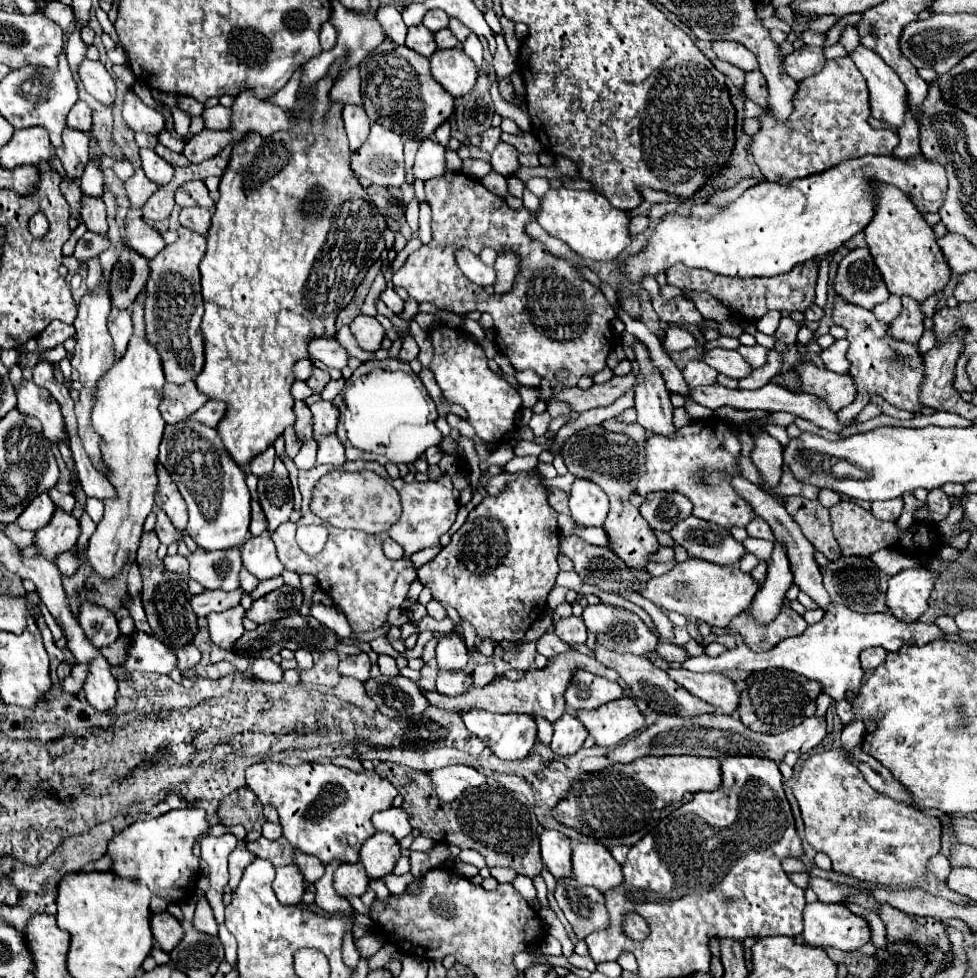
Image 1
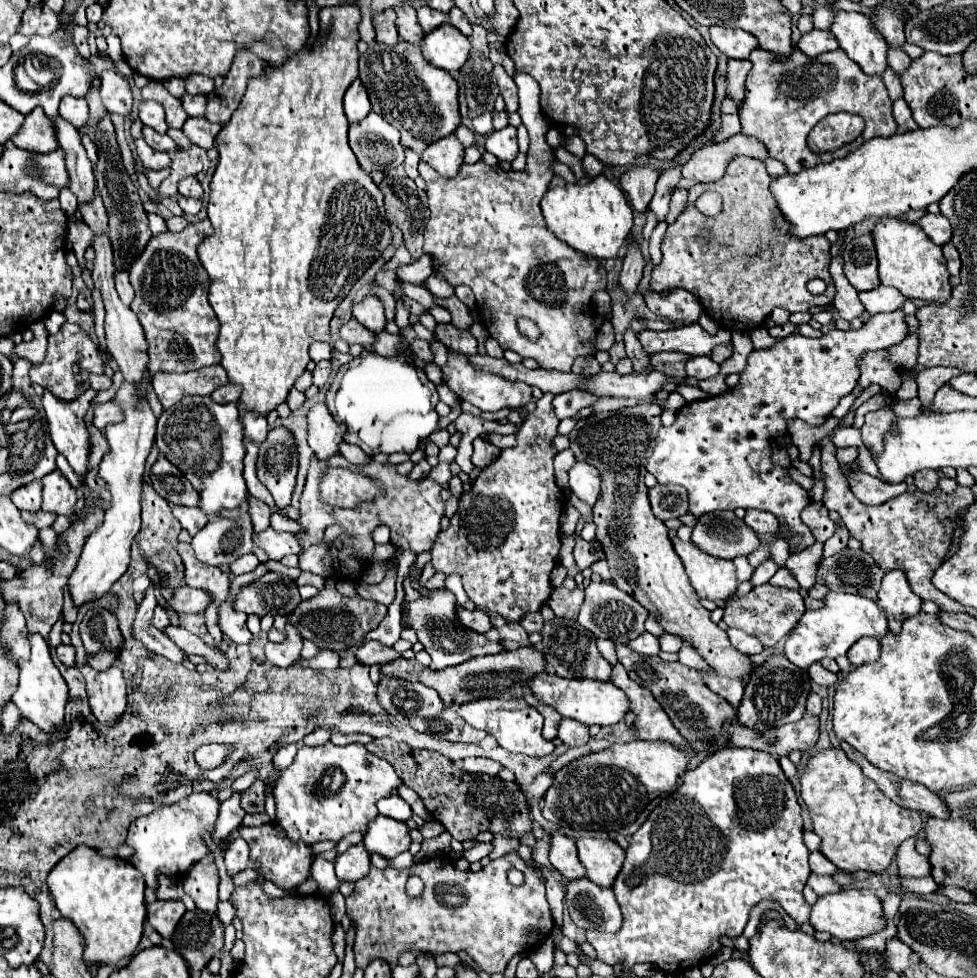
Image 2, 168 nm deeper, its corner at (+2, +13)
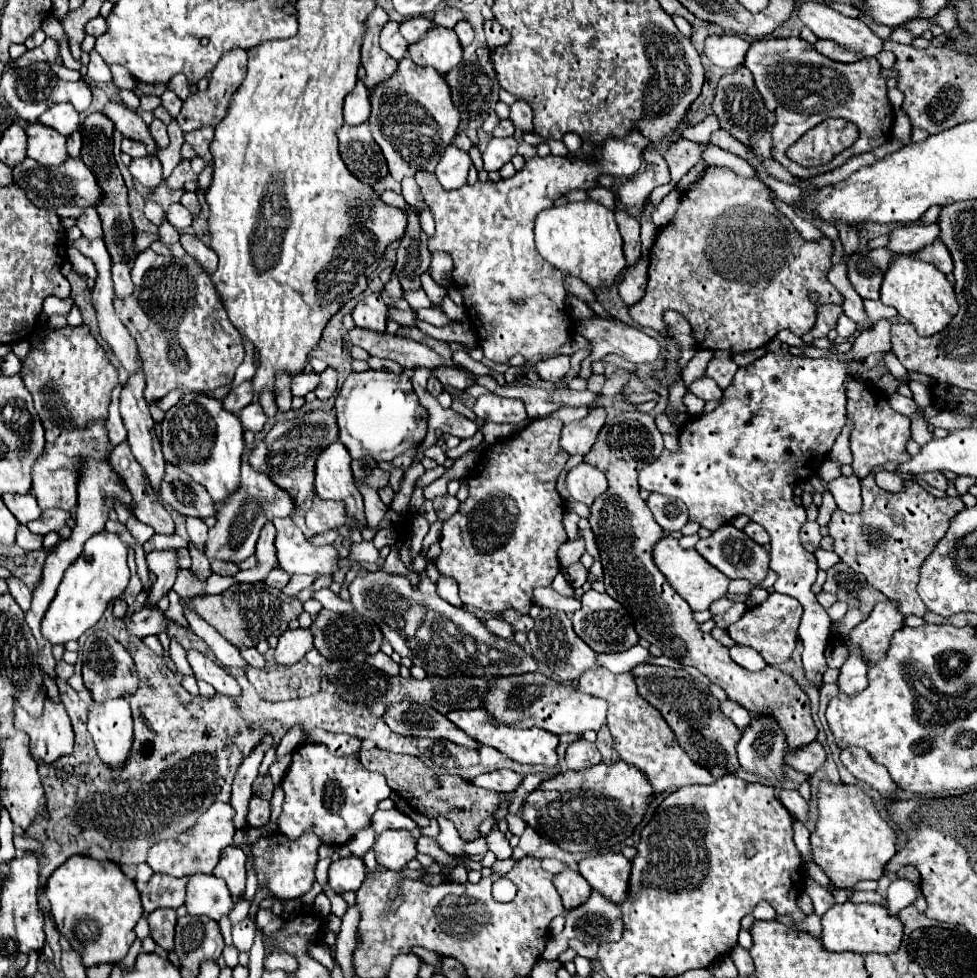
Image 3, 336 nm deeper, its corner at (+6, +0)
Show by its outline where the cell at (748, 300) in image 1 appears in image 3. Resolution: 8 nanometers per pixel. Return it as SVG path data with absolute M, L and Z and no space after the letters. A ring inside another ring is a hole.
M708 167L698 187L682 191L674 219L666 227L658 229L656 241L650 249L646 295L630 307L630 317L640 327L650 327L666 339L666 363L662 369L654 371L656 381L662 387L672 387L682 371L680 345L668 335L668 327L662 321L664 311L674 309L684 315L692 327L696 349L724 349L730 353L744 353L764 347L782 329L802 337L814 327L816 321L816 305L808 299L810 291L820 295L820 303L842 305L842 295L826 279L826 273L832 265L832 253L834 243L828 237L806 241L796 231L790 219L776 209L770 197L770 189L760 179L742 177L728 167Z

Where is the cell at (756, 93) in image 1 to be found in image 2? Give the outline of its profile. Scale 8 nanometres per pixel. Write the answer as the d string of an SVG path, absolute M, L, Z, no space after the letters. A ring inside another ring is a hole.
M756 48L750 54L752 70L746 80L746 98L738 110L742 122L742 134L754 136L758 142L764 142L770 158L780 160L788 172L798 174L804 168L826 162L828 154L818 154L808 148L808 134L813 127L828 114L845 111L861 115L864 118L864 132L848 144L848 148L832 152L832 158L840 158L846 152L858 148L862 142L876 136L892 136L898 126L892 118L892 104L886 92L882 78L868 78L860 66L846 56L842 48L808 58L794 50L786 62L778 62L770 52ZM784 80L784 94L780 90Z

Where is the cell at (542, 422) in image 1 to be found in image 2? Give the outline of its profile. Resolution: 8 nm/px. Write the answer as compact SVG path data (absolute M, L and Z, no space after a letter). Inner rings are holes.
M544 394L536 402L536 410L530 412L518 430L518 446L504 448L502 454L484 468L472 490L462 494L458 514L450 520L450 528L438 534L434 548L430 550L436 572L444 572L446 576L458 574L462 578L462 586L468 598L476 604L476 608L484 612L496 612L506 622L520 622L528 612L538 612L552 594L550 572L558 564L560 550L560 514L564 508L564 494L554 482L552 468L552 440L556 438L558 418L552 408L554 394Z

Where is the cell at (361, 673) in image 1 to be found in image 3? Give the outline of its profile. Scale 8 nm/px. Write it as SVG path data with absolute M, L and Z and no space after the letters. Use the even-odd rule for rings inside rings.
M378 651L376 655L370 655L366 661L368 661L372 667L384 671L386 675L398 675L398 673L400 673L400 665L394 663L394 661L392 661L388 655L384 655L382 651Z

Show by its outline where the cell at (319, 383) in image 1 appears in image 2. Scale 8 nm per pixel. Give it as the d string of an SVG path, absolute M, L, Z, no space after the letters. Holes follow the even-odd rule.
M320 360L314 368L314 384L322 388L330 378L330 360Z

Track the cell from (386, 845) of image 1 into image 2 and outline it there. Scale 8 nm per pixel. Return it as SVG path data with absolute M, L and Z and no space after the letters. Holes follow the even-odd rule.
M376 816L364 834L362 840L364 848L370 854L380 854L386 860L392 860L394 856L406 852L410 848L410 836L406 824L386 818L386 816Z

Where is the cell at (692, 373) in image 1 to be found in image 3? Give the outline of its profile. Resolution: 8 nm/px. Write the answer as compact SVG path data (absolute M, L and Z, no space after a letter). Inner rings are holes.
M702 377L702 379L694 381L692 387L690 387L690 391L692 391L696 397L704 399L704 401L716 401L716 399L722 397L722 389L716 385L714 379L708 379L708 377Z

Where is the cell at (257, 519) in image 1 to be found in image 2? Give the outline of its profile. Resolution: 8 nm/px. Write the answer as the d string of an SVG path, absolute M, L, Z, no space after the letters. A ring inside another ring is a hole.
M250 496L248 498L248 510L250 510L250 516L252 516L252 524L254 524L254 530L266 530L270 526L270 506L266 506L266 502Z

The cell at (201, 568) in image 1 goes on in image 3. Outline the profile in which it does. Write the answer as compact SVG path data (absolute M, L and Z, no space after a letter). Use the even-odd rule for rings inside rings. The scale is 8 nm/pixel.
M244 461L238 491L234 491L234 495L230 495L226 503L220 503L220 509L216 513L216 525L208 531L206 557L232 563L244 561L254 555L254 545L260 535L260 529L268 521L272 521L274 517L292 517L294 513L294 497L288 491L274 487L274 481L268 475L254 471L254 467Z

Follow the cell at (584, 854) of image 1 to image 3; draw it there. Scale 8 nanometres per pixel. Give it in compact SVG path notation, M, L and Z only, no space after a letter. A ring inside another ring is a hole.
M622 853L588 855L578 863L578 867L580 875L592 885L592 889L600 891L606 899L618 905L626 901L632 861Z

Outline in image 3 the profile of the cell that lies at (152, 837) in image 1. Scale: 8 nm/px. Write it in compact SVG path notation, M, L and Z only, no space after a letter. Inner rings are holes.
M214 803L208 807L208 811L198 819L198 823L188 831L186 843L178 839L168 839L162 843L156 843L148 851L148 865L154 873L166 873L172 877L184 877L194 873L210 873L218 863L218 853L222 853L224 847L228 847L234 839L234 809L230 803Z

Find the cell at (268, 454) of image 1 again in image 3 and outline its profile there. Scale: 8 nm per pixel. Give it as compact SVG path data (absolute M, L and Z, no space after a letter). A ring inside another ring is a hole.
M254 401L254 403L246 405L246 407L240 411L240 421L242 421L242 427L244 427L244 429L250 429L250 431L254 431L254 433L260 433L262 427L264 427L264 423L266 423L266 415L264 415L260 403Z

